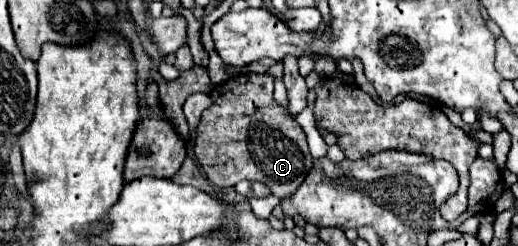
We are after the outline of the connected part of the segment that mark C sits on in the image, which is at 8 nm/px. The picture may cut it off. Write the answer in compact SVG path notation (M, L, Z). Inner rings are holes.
M235 75L213 87L209 95L213 103L203 111L195 133L195 157L207 179L217 187L233 187L243 179L261 181L279 199L297 191L313 169L313 157L299 123L285 115L273 99L273 77Z

